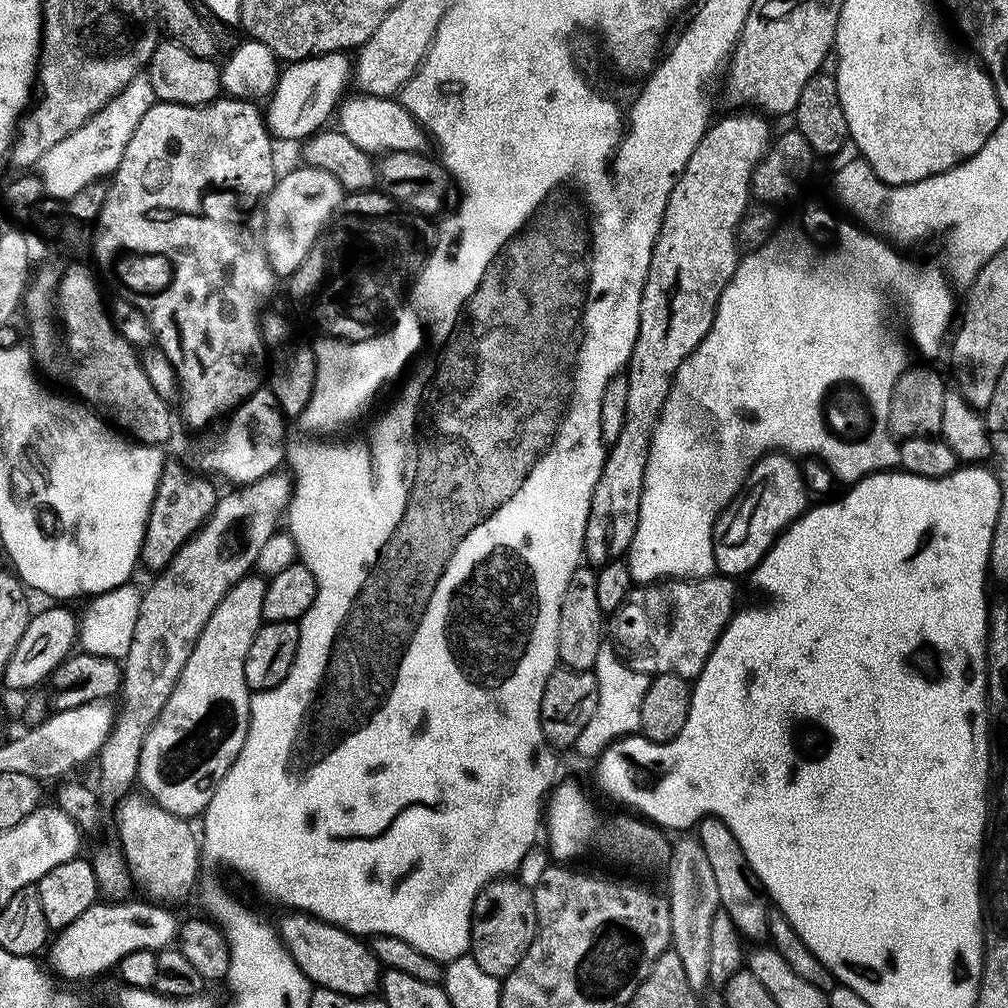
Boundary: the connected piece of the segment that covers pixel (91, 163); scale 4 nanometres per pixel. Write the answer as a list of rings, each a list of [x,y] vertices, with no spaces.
[[[147,75],[135,76],[81,128],[62,138],[62,142],[50,146],[50,150],[46,150],[46,154],[42,154],[39,162],[34,165],[35,175],[44,183],[45,193],[53,201],[67,202],[86,186],[111,177],[122,162],[122,154],[134,130],[138,130],[138,122],[142,122],[142,114],[146,114],[146,110],[150,110],[154,103],[157,103],[157,99]]]

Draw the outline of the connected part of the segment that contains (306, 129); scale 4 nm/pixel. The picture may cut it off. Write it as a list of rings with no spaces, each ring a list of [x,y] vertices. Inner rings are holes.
[[[323,52],[305,60],[294,60],[279,73],[275,88],[270,93],[266,107],[266,123],[269,133],[277,141],[297,140],[303,142],[321,131],[328,119],[333,119],[342,97],[344,87],[350,84],[354,64],[345,53]]]

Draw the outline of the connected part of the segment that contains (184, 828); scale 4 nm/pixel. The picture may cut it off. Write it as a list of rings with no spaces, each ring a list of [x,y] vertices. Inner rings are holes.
[[[129,791],[119,801],[120,809],[116,812],[119,851],[128,863],[133,881],[139,887],[141,884],[152,895],[149,897],[153,901],[176,906],[172,904],[186,899],[195,890],[196,879],[200,876],[202,844],[197,829],[195,832],[185,817],[170,814],[170,810],[152,803],[147,796],[135,791]]]

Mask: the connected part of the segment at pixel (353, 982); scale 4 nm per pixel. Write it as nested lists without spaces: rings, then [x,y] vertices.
[[[295,910],[285,911],[284,916],[276,922],[277,936],[283,942],[288,953],[294,958],[299,969],[306,974],[309,983],[315,987],[334,990],[335,993],[346,994],[347,996],[371,997],[379,989],[382,965],[379,958],[372,952],[371,947],[361,937],[319,920],[306,912]]]

